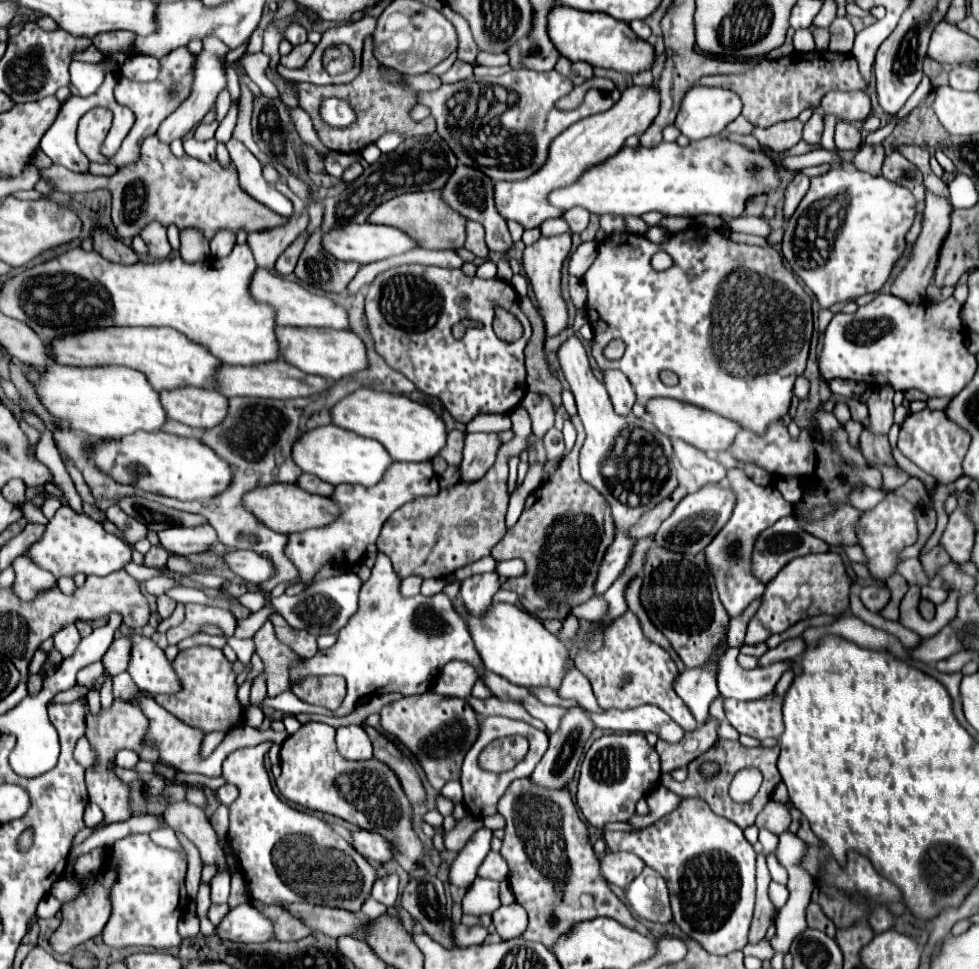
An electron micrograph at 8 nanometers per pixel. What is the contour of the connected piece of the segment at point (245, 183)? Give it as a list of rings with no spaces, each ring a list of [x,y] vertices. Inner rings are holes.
[[[232,137],[232,141],[228,141],[226,147],[238,169],[238,181],[240,181],[240,187],[244,189],[244,193],[248,193],[252,199],[266,205],[274,213],[278,213],[282,217],[290,217],[292,203],[282,193],[278,193],[270,183],[264,181],[260,161],[238,139]]]

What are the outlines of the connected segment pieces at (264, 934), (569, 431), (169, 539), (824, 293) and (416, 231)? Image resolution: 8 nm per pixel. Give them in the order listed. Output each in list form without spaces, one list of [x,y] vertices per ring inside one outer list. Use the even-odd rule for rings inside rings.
[[[244,903],[226,913],[214,935],[236,943],[264,943],[272,939],[272,923],[254,905]]]
[[[570,419],[564,421],[562,433],[564,441],[566,441],[566,451],[564,453],[568,453],[568,451],[572,451],[572,445],[576,441],[576,429],[574,429],[574,425],[572,425]]]
[[[210,525],[200,527],[170,527],[158,533],[160,543],[166,551],[174,555],[200,555],[210,553],[216,543],[216,531]]]
[[[832,167],[824,175],[810,177],[810,189],[786,225],[782,253],[792,271],[816,295],[820,307],[828,309],[836,303],[846,303],[866,293],[878,293],[884,287],[906,249],[906,233],[910,231],[914,219],[916,199],[908,189],[884,177],[872,177],[856,167]],[[820,199],[844,199],[844,221],[834,233],[826,259],[804,259],[804,251],[796,241],[798,237],[808,237],[810,231],[816,231],[816,227],[808,229],[808,225],[814,223],[812,207]]]
[[[440,189],[398,195],[382,203],[380,207],[376,207],[374,215],[370,215],[368,221],[402,229],[422,249],[456,249],[456,247],[464,247],[464,241],[466,241],[466,221],[468,219],[456,213],[454,209],[450,209],[448,205],[444,205],[444,201],[440,201]]]

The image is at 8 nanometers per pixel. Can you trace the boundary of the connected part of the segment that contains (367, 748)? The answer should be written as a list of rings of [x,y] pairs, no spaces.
[[[348,725],[336,729],[338,753],[350,761],[362,761],[372,757],[372,743],[360,725]]]

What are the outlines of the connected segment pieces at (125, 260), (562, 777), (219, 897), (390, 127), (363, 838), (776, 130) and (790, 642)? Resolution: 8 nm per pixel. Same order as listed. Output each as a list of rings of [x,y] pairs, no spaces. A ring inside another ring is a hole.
[[[94,227],[92,229],[92,241],[94,241],[94,249],[102,257],[108,257],[114,263],[132,265],[132,263],[138,261],[136,253],[126,243],[122,243],[122,239],[112,237],[104,227]]]
[[[574,705],[574,707],[566,709],[566,713],[564,713],[564,717],[560,721],[560,727],[556,729],[556,733],[550,735],[550,747],[544,753],[544,757],[538,763],[538,767],[534,769],[532,779],[538,785],[554,787],[554,789],[560,789],[560,787],[568,785],[572,781],[572,777],[574,777],[576,765],[578,765],[580,755],[584,751],[584,743],[590,739],[590,735],[592,735],[594,729],[596,729],[596,725],[592,725],[592,719],[590,719],[590,715],[588,715],[588,711],[584,707]]]
[[[218,873],[212,883],[212,903],[226,903],[230,895],[230,873]]]
[[[372,37],[364,39],[364,51],[362,51],[362,69],[360,75],[346,85],[310,85],[310,83],[294,83],[294,91],[298,95],[298,105],[312,117],[312,125],[320,137],[320,141],[332,149],[332,151],[342,151],[342,153],[360,153],[366,145],[376,143],[378,137],[382,137],[388,131],[398,131],[404,133],[406,137],[416,137],[416,135],[432,135],[436,131],[436,122],[432,116],[421,121],[410,119],[410,109],[416,105],[416,93],[412,93],[406,87],[392,85],[382,79],[378,71],[378,61],[372,55]],[[328,97],[338,97],[346,99],[354,109],[356,109],[356,121],[344,129],[330,129],[330,125],[324,125],[320,117],[320,101]]]
[[[358,829],[358,831],[350,831],[350,835],[352,835],[354,849],[358,849],[360,855],[364,855],[366,859],[386,863],[386,861],[390,861],[394,857],[392,845],[384,837],[380,837],[378,833]]]
[[[792,119],[776,123],[768,129],[752,129],[752,135],[758,139],[758,143],[764,149],[770,151],[786,151],[794,147],[802,139],[803,123],[800,120]]]
[[[802,637],[796,639],[786,639],[782,641],[778,647],[768,649],[768,653],[764,653],[760,657],[760,665],[770,665],[776,661],[786,661],[786,659],[796,659],[806,651],[806,643]]]

